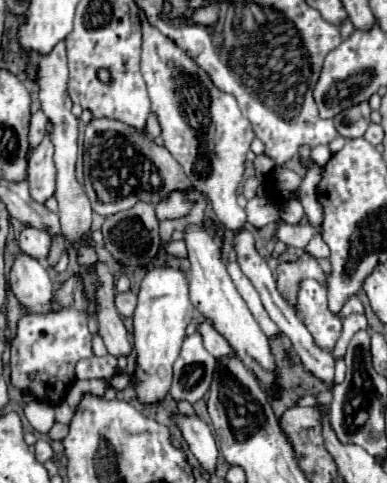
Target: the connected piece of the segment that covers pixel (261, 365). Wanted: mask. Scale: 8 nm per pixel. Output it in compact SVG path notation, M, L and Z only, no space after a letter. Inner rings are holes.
M190 226L186 230L186 246L190 260L190 302L198 314L212 322L212 326L228 340L232 350L250 368L266 390L276 390L276 362L270 350L270 340L250 314L246 302L238 294L232 278L226 272L226 264L220 258L220 246L204 226Z

